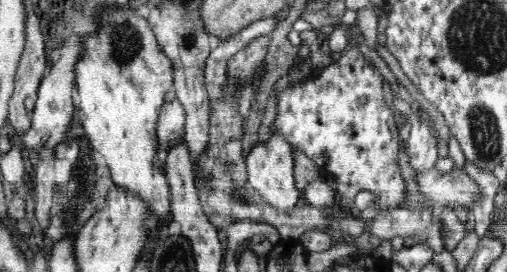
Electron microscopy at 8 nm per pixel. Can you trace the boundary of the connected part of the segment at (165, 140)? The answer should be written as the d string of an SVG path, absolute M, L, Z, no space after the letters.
M175 98L171 102L164 102L161 105L161 111L159 113L159 121L157 121L157 136L158 136L158 148L159 155L163 158L163 172L164 171L164 154L166 151L175 147L175 145L181 145L183 140L185 140L184 125L186 120L186 111L183 104Z

